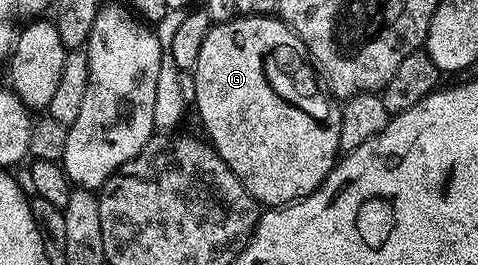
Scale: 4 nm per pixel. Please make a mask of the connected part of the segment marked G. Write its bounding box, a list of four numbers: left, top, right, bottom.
[191,16,341,207]

